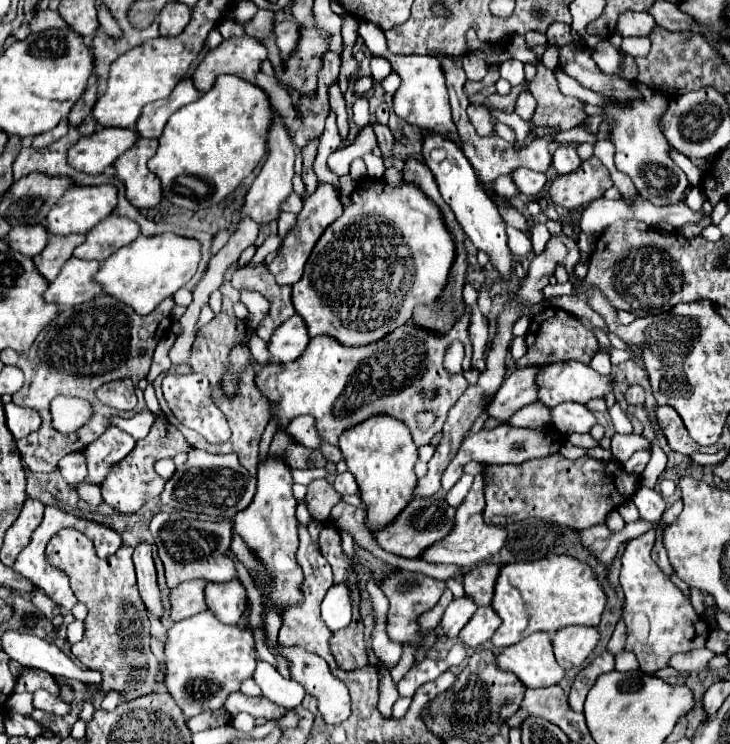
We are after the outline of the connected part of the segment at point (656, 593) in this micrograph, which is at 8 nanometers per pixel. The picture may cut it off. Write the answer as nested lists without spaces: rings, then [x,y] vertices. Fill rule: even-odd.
[[[654,531],[626,541],[626,549],[620,557],[622,561],[622,575],[620,583],[624,589],[624,623],[628,627],[628,641],[626,641],[626,651],[632,651],[640,663],[640,671],[644,673],[656,673],[658,669],[668,667],[668,661],[676,653],[688,653],[698,647],[696,637],[698,637],[698,623],[702,621],[690,599],[674,587],[674,583],[668,579],[668,575],[654,563],[650,557],[650,551],[654,547]],[[636,613],[646,613],[650,621],[650,633],[648,639],[642,643],[634,637],[632,633],[632,615]]]

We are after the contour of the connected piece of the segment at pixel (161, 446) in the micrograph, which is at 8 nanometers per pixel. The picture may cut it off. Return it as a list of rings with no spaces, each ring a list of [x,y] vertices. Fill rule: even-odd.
[[[160,413],[156,417],[148,437],[138,441],[136,449],[132,449],[132,453],[128,453],[128,457],[124,457],[124,461],[120,461],[120,465],[112,465],[112,473],[108,473],[108,477],[104,479],[104,485],[100,485],[104,501],[120,513],[138,511],[148,499],[158,497],[164,489],[166,481],[162,481],[158,473],[154,473],[154,463],[164,457],[174,457],[176,453],[188,453],[188,449],[190,449],[190,445],[186,443],[182,433],[174,425],[170,425],[170,421],[166,419],[164,413]]]

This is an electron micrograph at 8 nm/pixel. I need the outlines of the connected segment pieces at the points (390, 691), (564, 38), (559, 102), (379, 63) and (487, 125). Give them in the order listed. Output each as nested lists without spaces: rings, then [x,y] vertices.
[[[382,673],[380,677],[380,701],[378,701],[378,709],[384,717],[390,717],[390,709],[394,705],[394,701],[398,699],[398,691],[390,679],[388,673]]]
[[[552,23],[552,25],[548,27],[546,37],[548,37],[548,43],[554,43],[554,45],[558,45],[558,47],[564,47],[564,45],[572,43],[570,27],[564,25],[564,23]]]
[[[538,69],[536,77],[528,85],[538,107],[532,117],[534,127],[548,129],[572,129],[584,121],[584,103],[576,97],[566,97],[558,89],[558,81],[552,69]]]
[[[372,57],[372,79],[384,81],[390,73],[392,73],[392,67],[384,57]]]
[[[470,105],[467,108],[467,114],[470,123],[476,127],[476,131],[480,135],[490,135],[494,131],[494,123],[492,123],[492,117],[486,111],[486,107],[482,107],[482,105]]]

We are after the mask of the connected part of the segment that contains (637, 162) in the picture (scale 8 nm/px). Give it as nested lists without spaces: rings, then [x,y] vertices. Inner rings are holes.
[[[636,83],[642,93],[644,93],[644,101],[634,101],[634,103],[618,103],[618,107],[608,107],[606,113],[612,115],[616,119],[616,123],[612,123],[612,137],[610,141],[616,145],[616,167],[626,173],[638,193],[654,203],[668,203],[668,205],[676,205],[682,203],[686,199],[686,189],[688,189],[688,179],[682,173],[682,169],[668,157],[666,151],[666,139],[658,129],[658,117],[660,113],[666,111],[668,107],[668,97],[652,91],[646,85]]]

